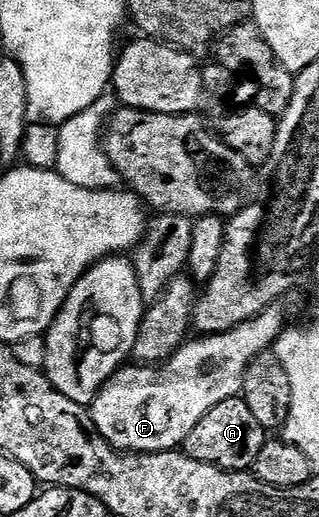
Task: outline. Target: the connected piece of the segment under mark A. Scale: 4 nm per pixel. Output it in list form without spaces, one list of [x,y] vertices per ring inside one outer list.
[[[242,397],[230,400],[224,400],[221,404],[214,405],[212,409],[201,421],[191,430],[190,435],[186,437],[182,444],[184,454],[194,457],[194,461],[203,463],[213,463],[223,471],[247,471],[255,465],[255,459],[258,457],[266,442],[266,432],[262,425],[254,418],[254,413],[250,413],[250,405]]]

